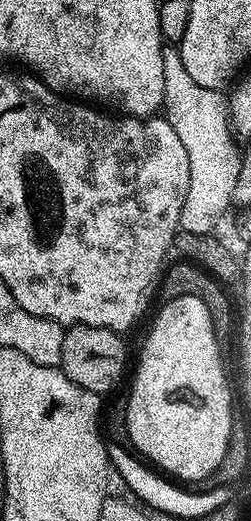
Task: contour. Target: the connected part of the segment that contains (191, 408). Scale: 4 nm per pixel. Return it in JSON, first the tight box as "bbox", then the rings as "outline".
{"bbox":[125,295,235,483],"outline":[[[183,295],[179,299],[165,301],[162,306],[145,337],[141,358],[137,361],[137,374],[133,377],[129,402],[125,405],[125,429],[129,432],[128,444],[146,462],[164,471],[170,478],[182,477],[189,483],[195,483],[211,475],[225,458],[231,435],[231,411],[235,408],[233,395],[227,368],[221,362],[221,349],[217,346],[219,334],[213,327],[207,303],[195,295]]]}

